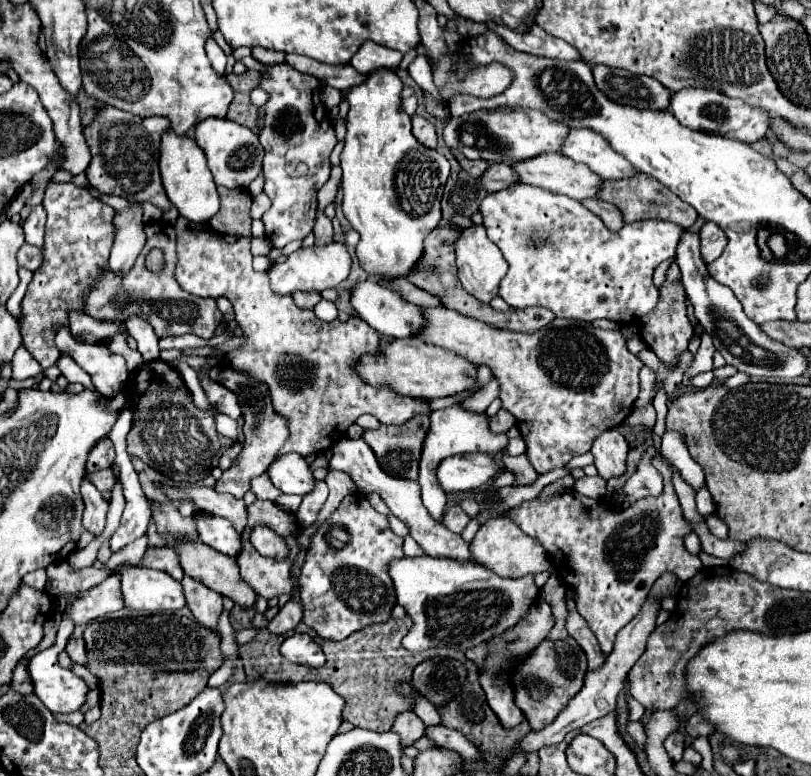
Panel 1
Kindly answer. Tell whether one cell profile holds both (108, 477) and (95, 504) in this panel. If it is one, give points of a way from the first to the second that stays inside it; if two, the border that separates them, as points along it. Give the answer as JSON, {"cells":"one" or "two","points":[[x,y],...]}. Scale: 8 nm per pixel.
{"cells":"two","points":[[86,476],[96,486],[96,489],[99,489],[100,493],[103,493]]}

